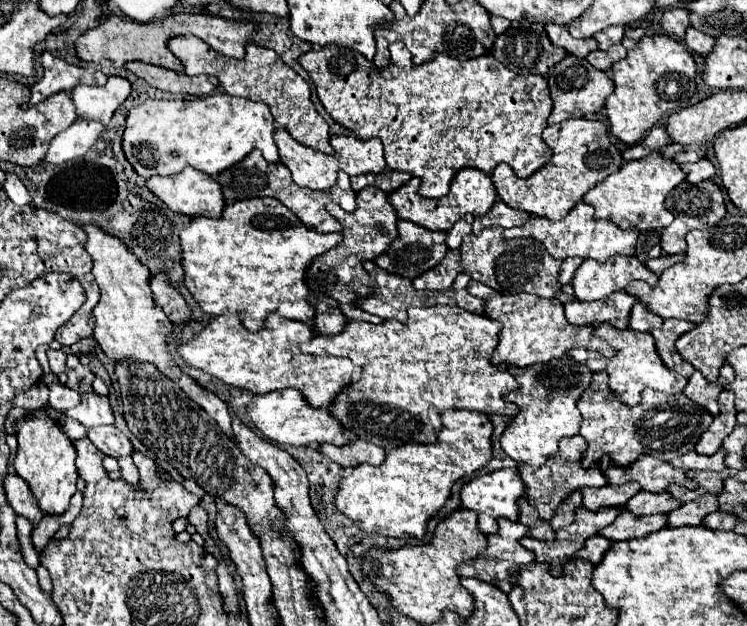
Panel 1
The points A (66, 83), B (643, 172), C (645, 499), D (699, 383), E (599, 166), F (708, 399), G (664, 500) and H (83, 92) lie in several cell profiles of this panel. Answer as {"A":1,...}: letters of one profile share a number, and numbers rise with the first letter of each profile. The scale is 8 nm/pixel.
{"A":1,"B":2,"C":3,"D":4,"E":5,"F":4,"G":3,"H":6}

